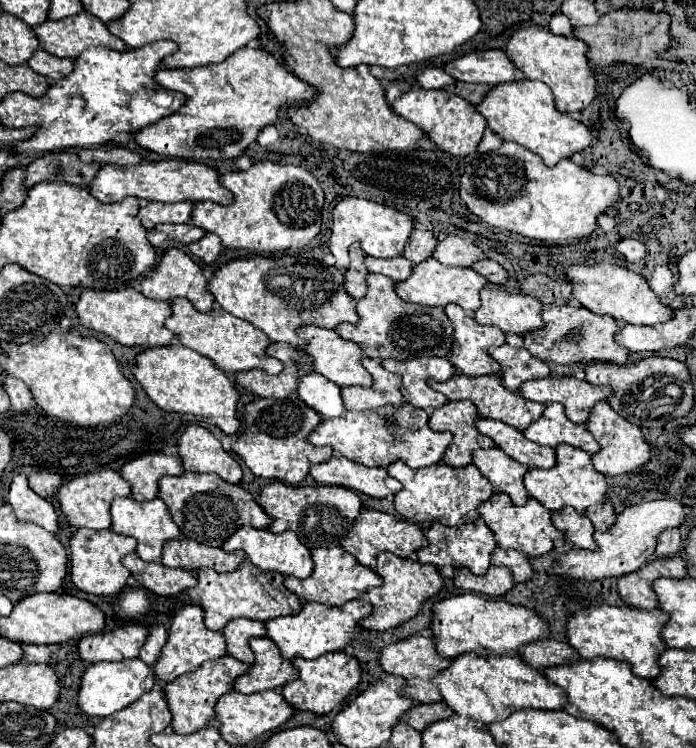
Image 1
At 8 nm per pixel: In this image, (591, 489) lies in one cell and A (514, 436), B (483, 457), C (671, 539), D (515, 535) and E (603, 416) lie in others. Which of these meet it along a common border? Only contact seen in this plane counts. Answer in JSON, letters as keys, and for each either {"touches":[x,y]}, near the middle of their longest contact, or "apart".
{"A":{"touches":[546,468]},"B":{"touches":[524,485]},"C":"apart","D":{"touches":[541,504]},"E":{"touches":[595,468]}}

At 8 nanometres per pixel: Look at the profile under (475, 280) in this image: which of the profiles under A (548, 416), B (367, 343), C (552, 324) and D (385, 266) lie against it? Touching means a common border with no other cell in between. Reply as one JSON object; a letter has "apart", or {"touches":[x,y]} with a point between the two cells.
{"A":"apart","B":{"touches":[412,302]},"C":"apart","D":{"touches":[408,277]}}

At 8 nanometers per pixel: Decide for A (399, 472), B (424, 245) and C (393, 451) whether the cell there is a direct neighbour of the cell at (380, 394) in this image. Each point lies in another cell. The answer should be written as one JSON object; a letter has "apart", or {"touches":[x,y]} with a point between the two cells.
{"A":"apart","B":"apart","C":{"touches":[375,408]}}

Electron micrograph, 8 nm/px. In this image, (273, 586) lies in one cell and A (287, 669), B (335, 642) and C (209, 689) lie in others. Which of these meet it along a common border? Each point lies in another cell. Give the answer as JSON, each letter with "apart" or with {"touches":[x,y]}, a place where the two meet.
{"A":"apart","B":{"touches":[285,615]},"C":"apart"}

